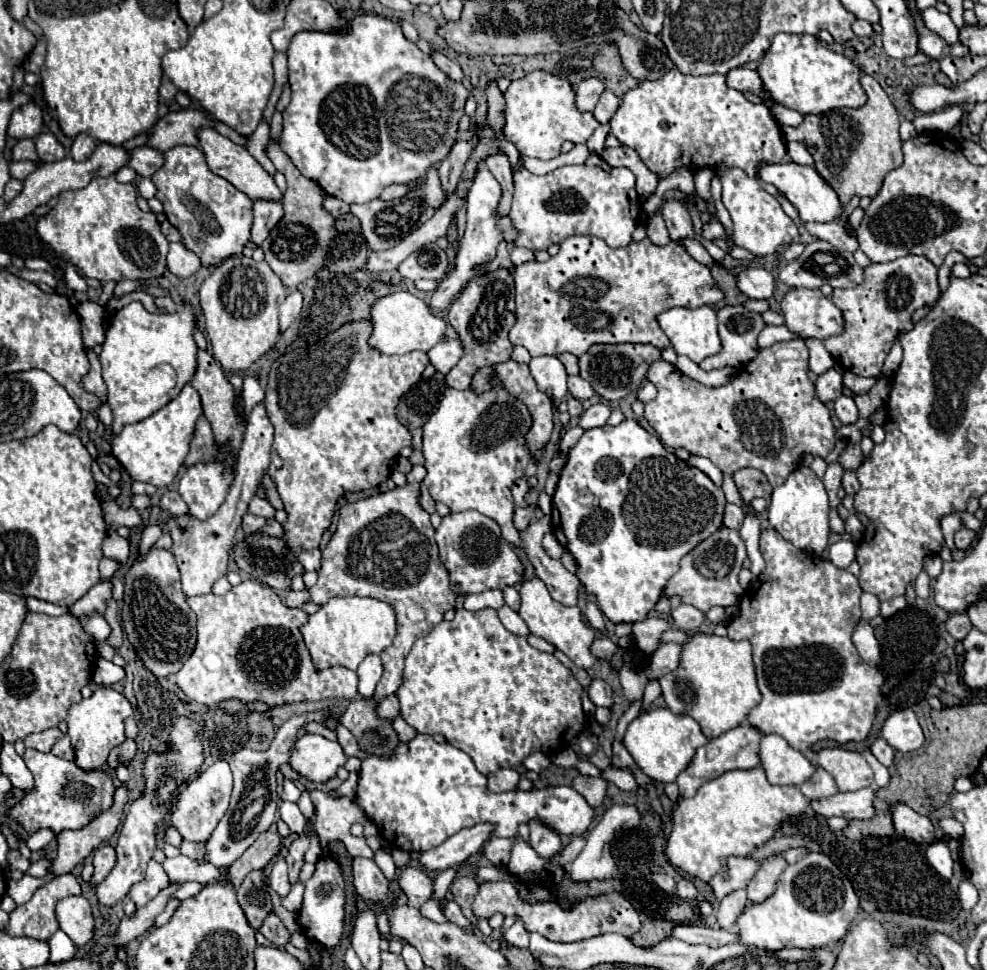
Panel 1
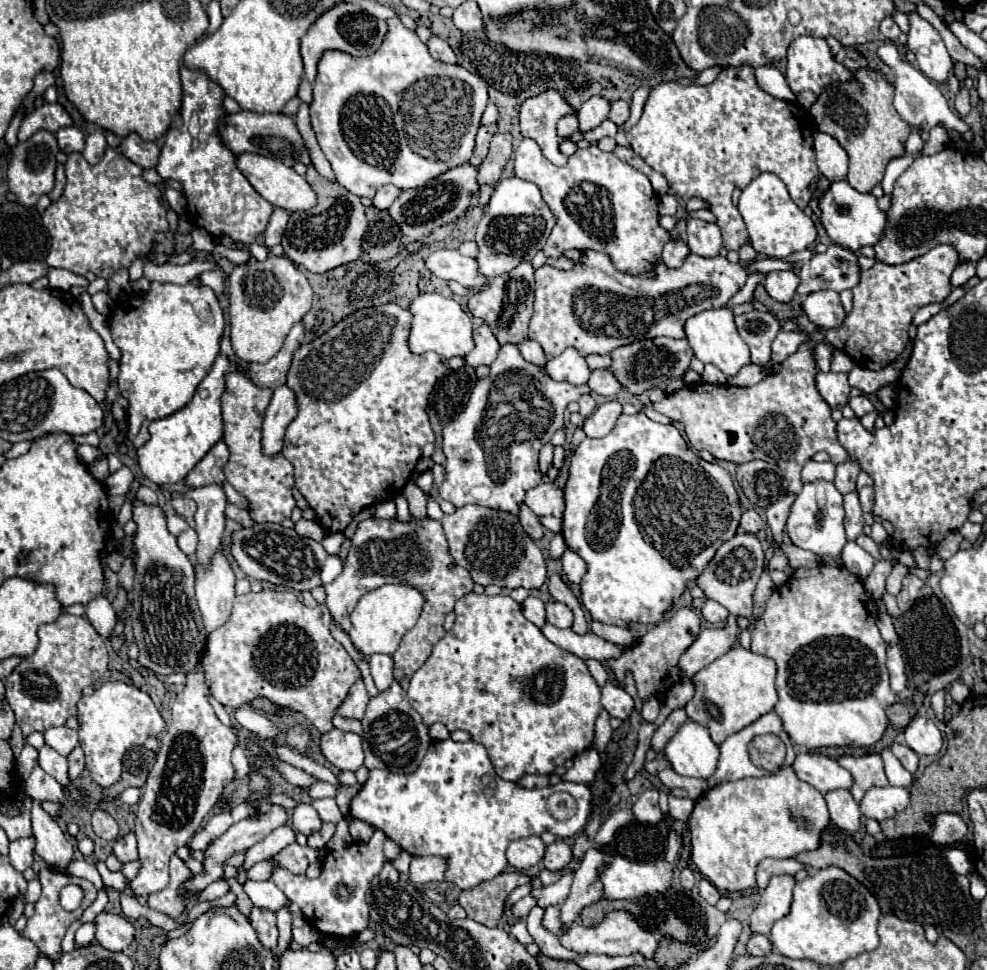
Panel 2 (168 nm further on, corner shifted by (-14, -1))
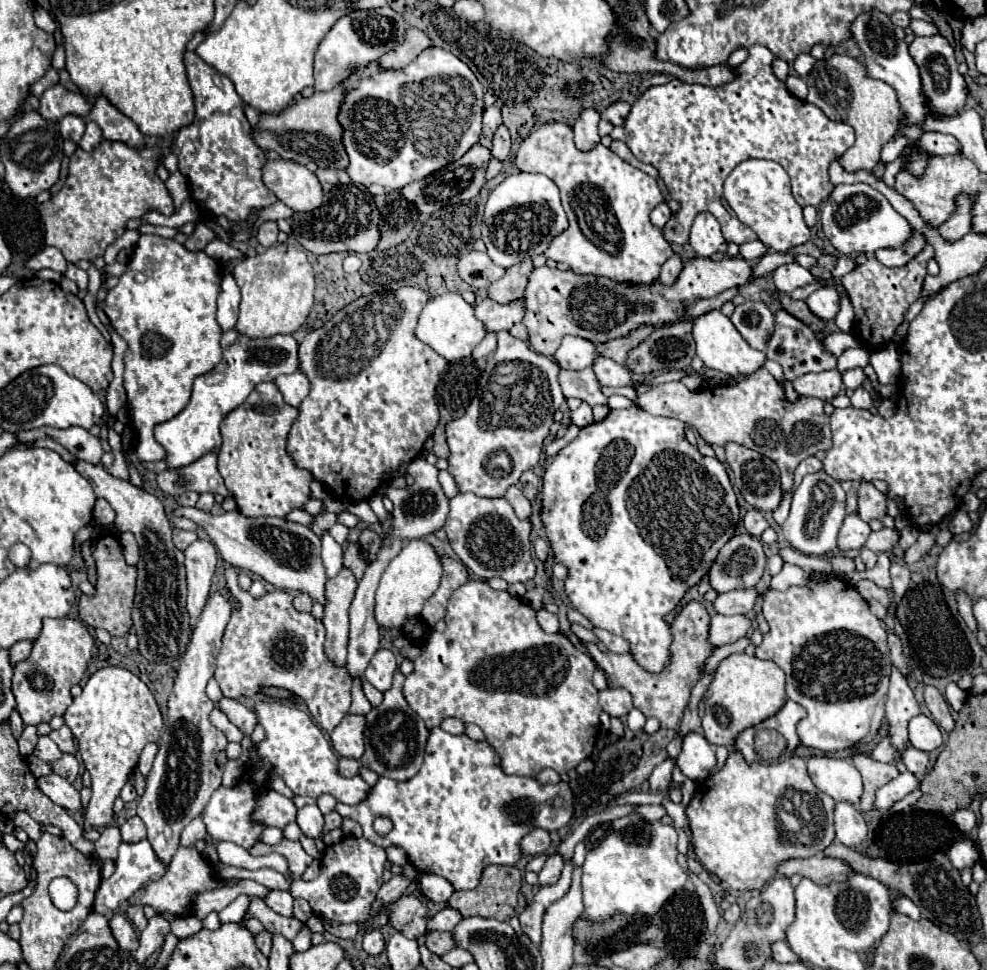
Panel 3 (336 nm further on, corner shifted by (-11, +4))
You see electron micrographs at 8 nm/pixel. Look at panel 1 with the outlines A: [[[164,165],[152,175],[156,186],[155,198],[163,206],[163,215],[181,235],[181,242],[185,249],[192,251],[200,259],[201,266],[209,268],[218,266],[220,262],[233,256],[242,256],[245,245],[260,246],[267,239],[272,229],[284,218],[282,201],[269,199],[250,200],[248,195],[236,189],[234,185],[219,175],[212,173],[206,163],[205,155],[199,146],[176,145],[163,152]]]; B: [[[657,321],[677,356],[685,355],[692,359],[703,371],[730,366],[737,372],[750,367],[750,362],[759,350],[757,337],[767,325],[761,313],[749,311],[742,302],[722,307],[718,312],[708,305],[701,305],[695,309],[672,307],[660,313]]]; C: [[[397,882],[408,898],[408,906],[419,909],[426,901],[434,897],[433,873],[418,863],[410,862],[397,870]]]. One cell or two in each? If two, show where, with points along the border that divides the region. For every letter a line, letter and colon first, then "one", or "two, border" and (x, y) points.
A: two, border (253, 200), (252, 223), (250, 227), (251, 242)
B: two, border (717, 312), (716, 327), (720, 340), (719, 351), (706, 357), (700, 364)
C: one

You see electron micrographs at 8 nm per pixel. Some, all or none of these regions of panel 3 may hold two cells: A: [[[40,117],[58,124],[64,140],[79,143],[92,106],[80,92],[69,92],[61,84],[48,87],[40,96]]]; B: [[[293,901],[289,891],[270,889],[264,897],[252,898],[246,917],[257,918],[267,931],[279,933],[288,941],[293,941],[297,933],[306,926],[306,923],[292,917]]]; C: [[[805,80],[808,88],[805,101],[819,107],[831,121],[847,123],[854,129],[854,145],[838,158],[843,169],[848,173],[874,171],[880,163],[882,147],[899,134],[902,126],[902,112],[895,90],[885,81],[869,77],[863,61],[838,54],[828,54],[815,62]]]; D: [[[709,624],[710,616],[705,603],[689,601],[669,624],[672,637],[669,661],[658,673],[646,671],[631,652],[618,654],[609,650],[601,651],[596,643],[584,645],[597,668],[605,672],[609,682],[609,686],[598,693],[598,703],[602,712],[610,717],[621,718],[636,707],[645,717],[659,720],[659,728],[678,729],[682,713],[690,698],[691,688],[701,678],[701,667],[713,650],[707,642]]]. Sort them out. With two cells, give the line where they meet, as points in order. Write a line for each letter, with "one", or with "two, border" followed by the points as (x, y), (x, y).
A: two, border (86, 119), (74, 114), (66, 114), (58, 123)
B: two, border (262, 898), (276, 912), (291, 917)
C: one
D: two, border (609, 685), (624, 688), (630, 694), (634, 706)

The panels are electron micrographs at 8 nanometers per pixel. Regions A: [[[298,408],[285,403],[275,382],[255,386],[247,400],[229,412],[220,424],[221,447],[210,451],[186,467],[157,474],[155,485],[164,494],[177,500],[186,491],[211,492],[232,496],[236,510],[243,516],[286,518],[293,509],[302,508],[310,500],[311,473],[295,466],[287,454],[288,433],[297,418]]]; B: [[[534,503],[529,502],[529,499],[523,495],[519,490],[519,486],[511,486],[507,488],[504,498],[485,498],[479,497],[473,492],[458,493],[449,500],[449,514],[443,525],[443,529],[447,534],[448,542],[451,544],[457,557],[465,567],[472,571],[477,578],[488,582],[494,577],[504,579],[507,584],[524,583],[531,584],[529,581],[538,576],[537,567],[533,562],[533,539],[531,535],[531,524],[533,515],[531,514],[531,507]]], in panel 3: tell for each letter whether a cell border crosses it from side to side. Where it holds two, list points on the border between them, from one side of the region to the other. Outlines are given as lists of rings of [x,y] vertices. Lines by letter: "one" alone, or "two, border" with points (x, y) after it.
A: two, border (217, 451), (217, 470), (224, 486), (231, 495)
B: two, border (503, 498), (520, 518), (532, 519)

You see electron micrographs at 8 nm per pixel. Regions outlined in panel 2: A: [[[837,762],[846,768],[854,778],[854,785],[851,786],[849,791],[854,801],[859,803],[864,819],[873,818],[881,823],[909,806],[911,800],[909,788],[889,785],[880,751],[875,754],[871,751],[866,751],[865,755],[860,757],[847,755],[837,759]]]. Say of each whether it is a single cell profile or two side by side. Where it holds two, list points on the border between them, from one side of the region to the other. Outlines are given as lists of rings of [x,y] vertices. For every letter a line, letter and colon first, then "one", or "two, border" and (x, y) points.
A: two, border (888, 785), (872, 787), (859, 803)

